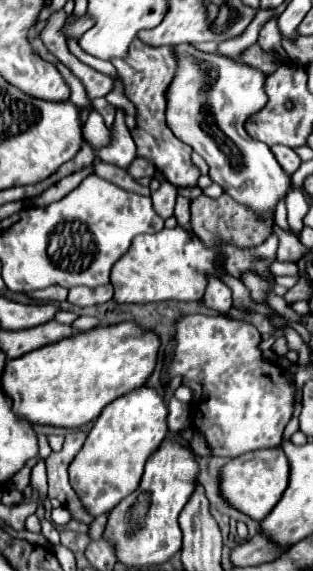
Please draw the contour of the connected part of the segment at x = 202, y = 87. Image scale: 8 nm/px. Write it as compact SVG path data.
M175 45L173 57L177 69L167 89L167 125L207 161L213 183L219 183L237 203L253 209L259 219L267 215L273 217L277 203L291 189L291 177L283 173L271 149L249 137L243 127L245 121L267 103L263 91L265 75L239 59L205 53L195 45Z

